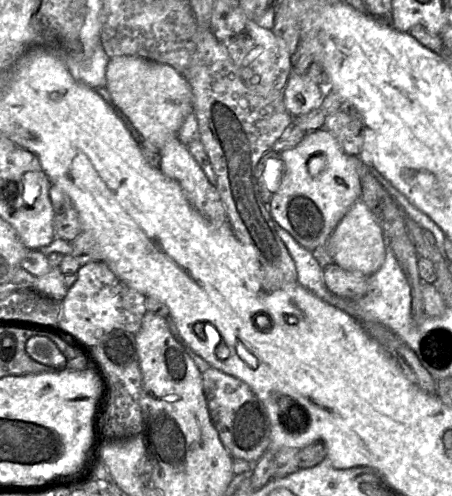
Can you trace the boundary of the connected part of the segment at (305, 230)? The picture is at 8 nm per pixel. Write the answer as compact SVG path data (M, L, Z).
M322 128L308 132L304 137L304 139L298 145L296 145L293 148L283 150L278 155L279 157L276 158L276 161L274 161L274 165L275 163L278 163L278 169L279 169L279 163L281 163L282 175L280 179L279 188L276 191L276 193L273 195L269 203L270 215L272 219L282 228L287 230L300 245L302 245L307 250L313 252L316 248L326 245L330 236L332 235L332 233L334 232L335 228L338 226L340 221L348 213L352 205L358 199L360 199L361 196L360 180L362 176L370 170L370 168L364 165L359 155L348 155L345 152L343 152L336 138L329 131Z

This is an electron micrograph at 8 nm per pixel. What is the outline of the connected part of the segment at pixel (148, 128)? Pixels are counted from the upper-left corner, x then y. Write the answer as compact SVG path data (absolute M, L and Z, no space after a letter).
M139 56L111 58L106 68L105 88L114 107L130 120L146 142L158 150L161 150L171 139L178 137L178 131L185 118L193 111L192 90L184 76L167 64L150 61Z

